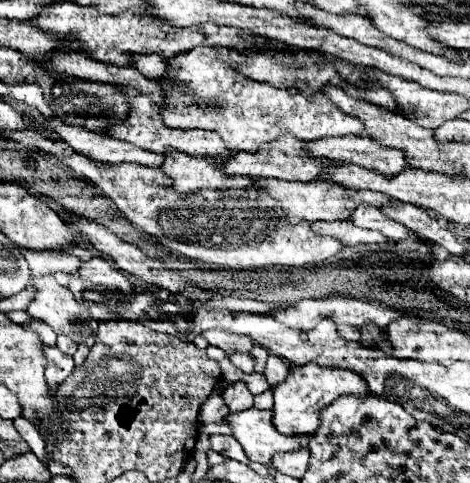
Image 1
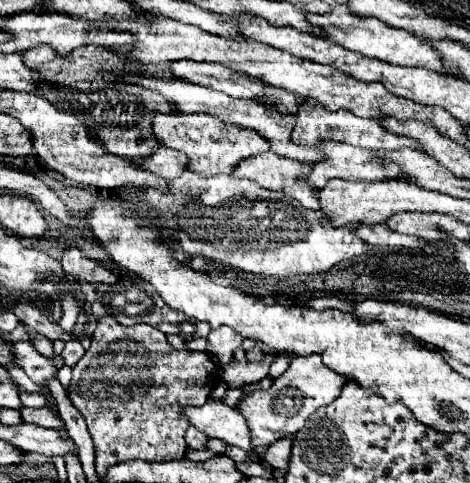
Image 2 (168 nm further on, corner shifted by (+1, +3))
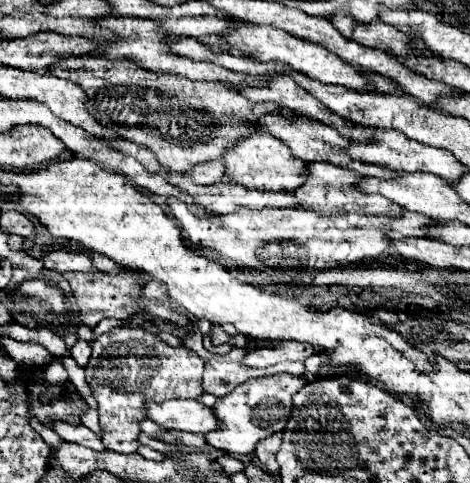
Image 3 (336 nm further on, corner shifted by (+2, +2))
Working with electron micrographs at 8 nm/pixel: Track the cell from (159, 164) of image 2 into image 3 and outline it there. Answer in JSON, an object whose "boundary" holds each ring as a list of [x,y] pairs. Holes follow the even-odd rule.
{"boundary":[[[209,160],[203,164],[193,166],[187,176],[195,182],[195,184],[217,184],[225,178],[225,168],[221,160]]]}

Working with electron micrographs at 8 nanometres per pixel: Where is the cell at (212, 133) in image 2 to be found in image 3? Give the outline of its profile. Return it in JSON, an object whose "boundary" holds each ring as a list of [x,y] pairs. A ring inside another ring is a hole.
{"boundary":[[[253,132],[251,136],[243,136],[235,140],[233,146],[225,148],[223,152],[225,162],[225,174],[229,180],[235,180],[237,184],[245,188],[255,190],[295,190],[305,182],[305,162],[299,158],[293,158],[289,148],[281,144],[271,134]]]}

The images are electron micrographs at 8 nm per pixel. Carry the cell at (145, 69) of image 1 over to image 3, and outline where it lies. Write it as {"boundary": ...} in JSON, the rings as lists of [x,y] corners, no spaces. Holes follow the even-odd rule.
{"boundary":[[[277,76],[277,78],[271,78],[265,86],[241,84],[241,86],[231,86],[231,88],[235,88],[241,96],[249,98],[251,102],[275,102],[283,106],[287,112],[293,110],[293,114],[323,122],[325,126],[337,130],[345,138],[363,140],[363,142],[369,140],[369,130],[355,128],[355,124],[349,124],[349,120],[333,114],[327,106],[321,106],[321,102],[317,102],[313,96],[301,90],[293,82],[293,78]]]}

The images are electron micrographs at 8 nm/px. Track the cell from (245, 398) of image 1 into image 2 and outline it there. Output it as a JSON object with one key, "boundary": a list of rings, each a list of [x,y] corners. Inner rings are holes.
{"boundary":[[[266,355],[260,361],[236,361],[232,359],[222,367],[222,379],[232,389],[240,389],[246,383],[256,383],[264,379],[270,371],[270,365],[274,363],[274,355]]]}

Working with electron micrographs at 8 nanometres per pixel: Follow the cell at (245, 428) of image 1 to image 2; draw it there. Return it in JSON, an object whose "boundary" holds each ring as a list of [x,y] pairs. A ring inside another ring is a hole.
{"boundary":[[[210,397],[200,407],[186,407],[184,415],[192,427],[200,429],[208,437],[222,439],[228,445],[238,445],[248,453],[264,451],[264,449],[252,449],[246,419],[238,413],[236,407],[228,407],[222,401],[216,401]]]}

